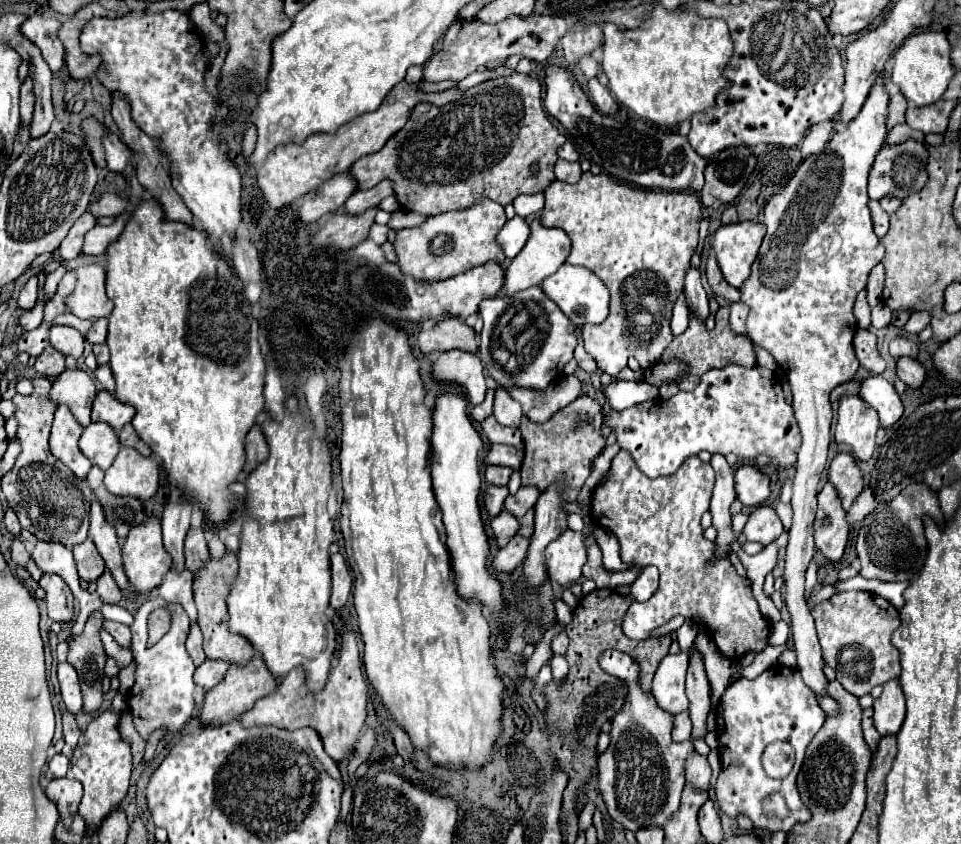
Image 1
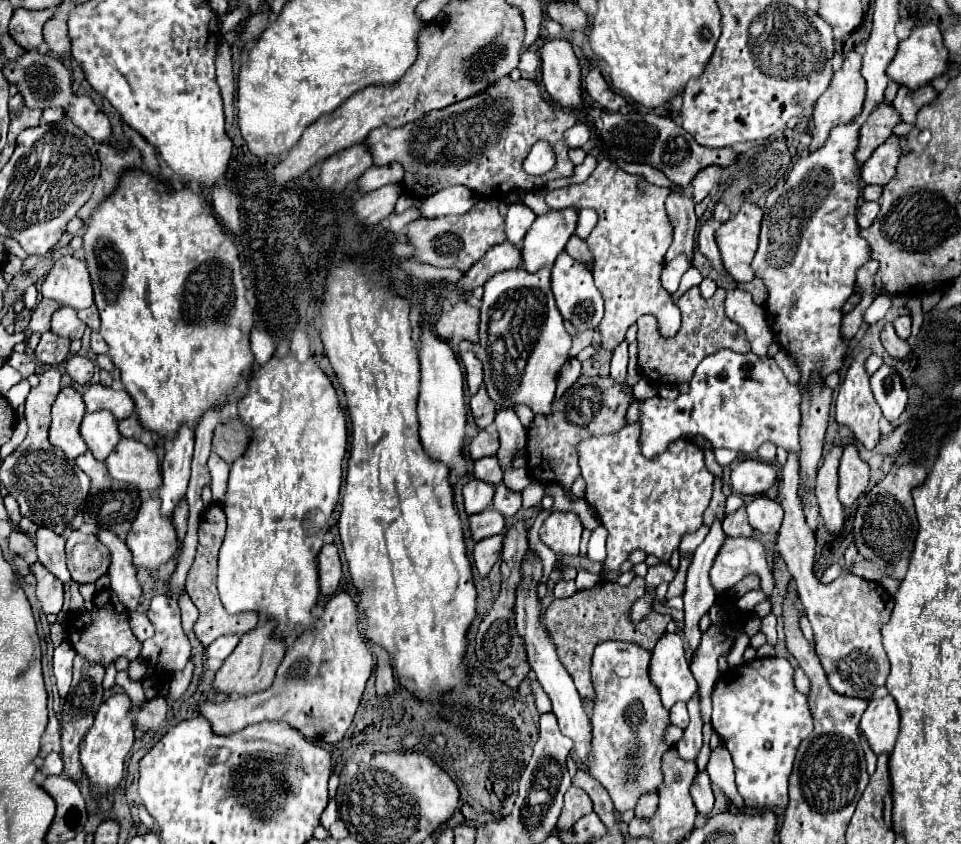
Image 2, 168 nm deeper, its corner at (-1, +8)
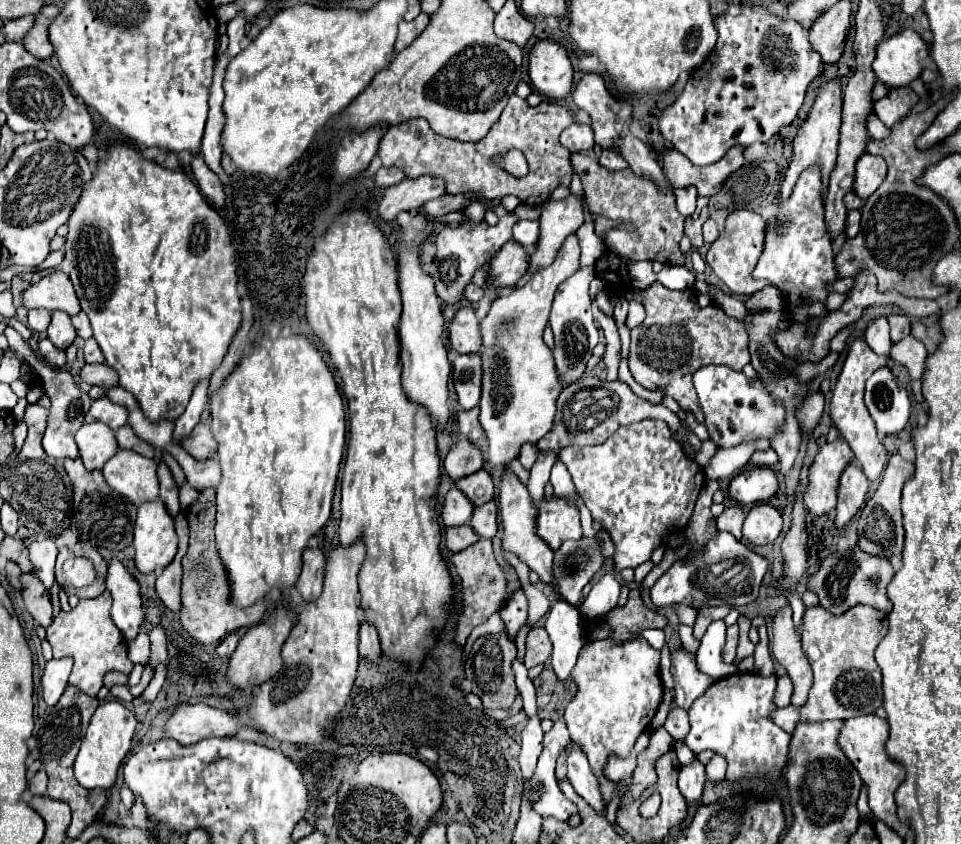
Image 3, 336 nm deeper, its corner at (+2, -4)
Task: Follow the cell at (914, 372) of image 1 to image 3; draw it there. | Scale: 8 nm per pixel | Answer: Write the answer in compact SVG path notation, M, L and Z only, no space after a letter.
M879 317L875 319L867 331L865 331L865 341L867 345L879 353L879 355L885 355L889 357L891 355L891 339L889 339L889 325L887 325L887 319L885 317Z

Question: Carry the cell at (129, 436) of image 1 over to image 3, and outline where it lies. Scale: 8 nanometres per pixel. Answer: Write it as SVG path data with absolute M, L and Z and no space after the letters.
M123 425L121 429L117 429L117 443L121 449L131 449L145 457L153 457L153 447L149 443L145 443L143 439L139 439L129 425Z

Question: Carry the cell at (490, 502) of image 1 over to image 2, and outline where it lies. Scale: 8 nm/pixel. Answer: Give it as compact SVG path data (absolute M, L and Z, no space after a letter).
M478 479L466 481L464 487L462 487L464 511L468 515L472 515L472 513L478 513L478 511L490 507L490 497L494 495L494 489L496 487L490 487L490 485L486 485L484 481L478 481Z

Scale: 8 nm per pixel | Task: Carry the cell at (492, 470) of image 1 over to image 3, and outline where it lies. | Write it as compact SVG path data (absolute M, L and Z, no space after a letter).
M481 469L475 475L467 475L463 479L457 479L455 483L475 505L483 505L493 499L493 479L491 475Z

